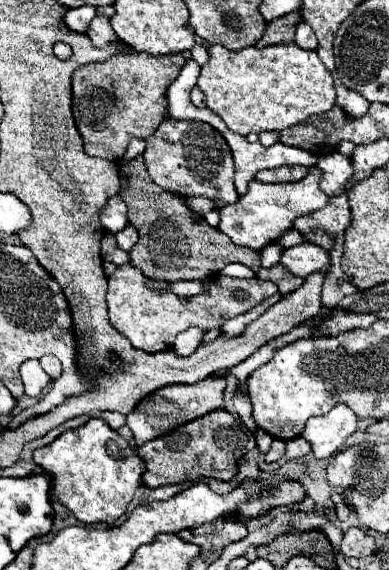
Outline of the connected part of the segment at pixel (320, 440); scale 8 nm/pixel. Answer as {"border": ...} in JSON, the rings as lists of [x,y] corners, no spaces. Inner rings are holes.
{"border":[[[338,403],[326,415],[310,419],[302,429],[302,437],[310,443],[316,459],[326,459],[334,455],[344,445],[344,441],[356,433],[356,429],[358,419],[354,417],[352,409]]]}

